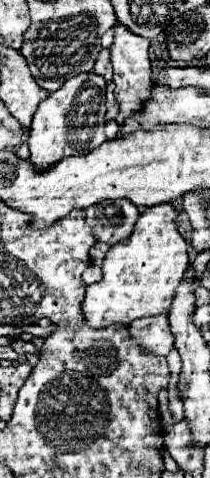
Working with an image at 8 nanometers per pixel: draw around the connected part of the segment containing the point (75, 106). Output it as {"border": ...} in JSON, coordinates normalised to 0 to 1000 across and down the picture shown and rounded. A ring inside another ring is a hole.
{"border":[[[367,155],[281,188],[243,192],[176,226],[138,268],[138,335],[176,351],[233,351],[329,322],[414,322],[481,305],[500,289],[500,167],[452,155]]]}

